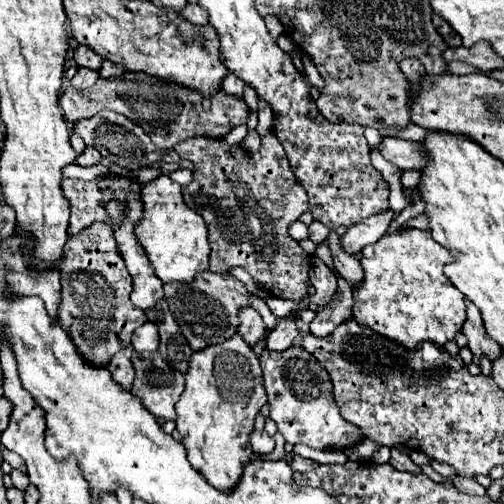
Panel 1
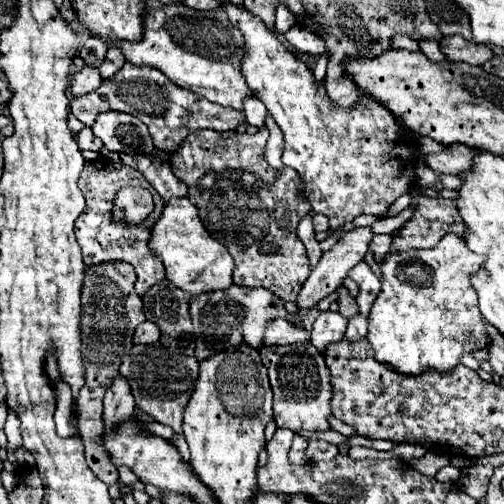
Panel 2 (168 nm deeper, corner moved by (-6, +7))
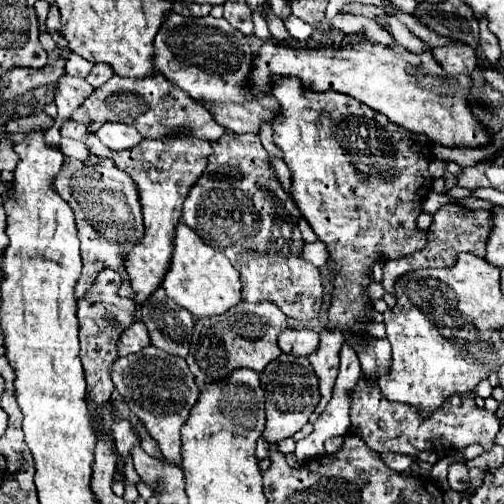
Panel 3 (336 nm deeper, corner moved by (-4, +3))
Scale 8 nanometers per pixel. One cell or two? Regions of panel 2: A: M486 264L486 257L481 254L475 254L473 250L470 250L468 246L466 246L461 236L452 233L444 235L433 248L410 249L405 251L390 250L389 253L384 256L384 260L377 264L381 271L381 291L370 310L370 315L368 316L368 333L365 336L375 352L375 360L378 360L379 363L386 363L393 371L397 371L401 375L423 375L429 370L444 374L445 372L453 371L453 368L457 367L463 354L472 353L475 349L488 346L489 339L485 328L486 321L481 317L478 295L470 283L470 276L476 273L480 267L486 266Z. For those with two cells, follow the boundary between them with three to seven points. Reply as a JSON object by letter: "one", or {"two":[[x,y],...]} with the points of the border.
{"A":"one"}

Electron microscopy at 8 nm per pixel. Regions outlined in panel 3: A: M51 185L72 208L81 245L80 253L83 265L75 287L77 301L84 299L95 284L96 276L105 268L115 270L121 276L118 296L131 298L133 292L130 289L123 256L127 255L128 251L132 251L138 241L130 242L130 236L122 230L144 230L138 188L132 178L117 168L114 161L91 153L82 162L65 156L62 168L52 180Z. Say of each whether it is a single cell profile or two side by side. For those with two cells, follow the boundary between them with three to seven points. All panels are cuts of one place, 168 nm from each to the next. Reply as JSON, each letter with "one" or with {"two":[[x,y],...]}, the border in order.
{"A":"one"}

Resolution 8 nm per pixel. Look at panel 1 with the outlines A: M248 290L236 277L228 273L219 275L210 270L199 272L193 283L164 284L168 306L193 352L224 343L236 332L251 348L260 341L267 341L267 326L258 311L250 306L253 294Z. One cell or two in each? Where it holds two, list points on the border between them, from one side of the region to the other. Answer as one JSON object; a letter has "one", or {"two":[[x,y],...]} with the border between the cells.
{"A":{"two":[[249,306],[245,306],[238,313],[239,325],[236,329],[237,331]]}}

